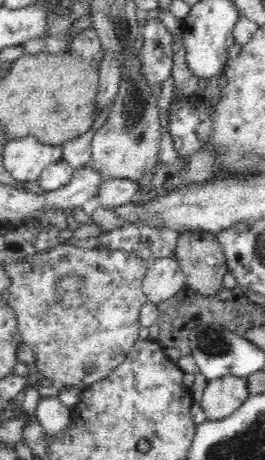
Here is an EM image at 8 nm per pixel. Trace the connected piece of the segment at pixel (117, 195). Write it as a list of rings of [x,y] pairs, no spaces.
[[[103,178],[97,186],[94,197],[101,203],[101,208],[115,211],[127,206],[133,199],[133,195],[139,190],[137,181],[129,179]]]

